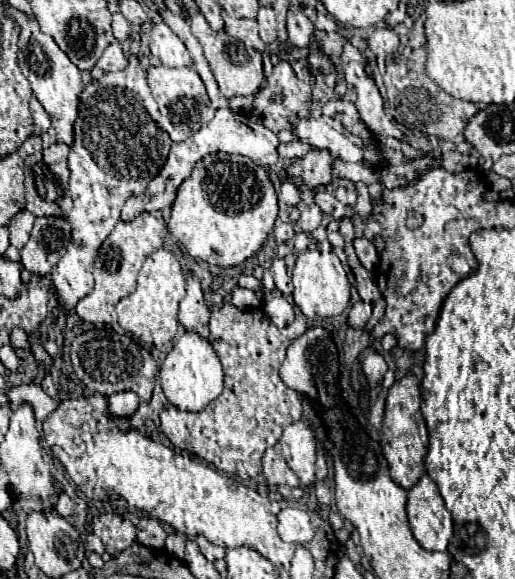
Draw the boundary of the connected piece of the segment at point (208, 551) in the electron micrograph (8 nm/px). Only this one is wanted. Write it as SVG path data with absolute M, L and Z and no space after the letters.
M197 536L197 544L199 544L201 554L203 554L203 556L205 556L209 562L219 560L219 558L223 558L223 556L225 556L225 548L211 544L211 542L209 542L207 538L203 538L203 536Z

